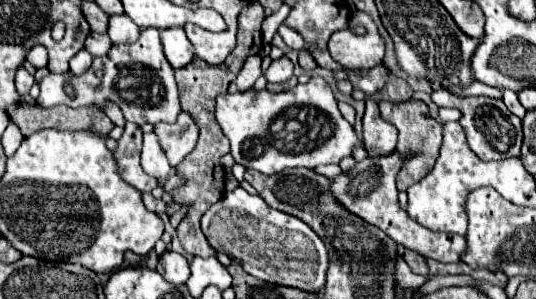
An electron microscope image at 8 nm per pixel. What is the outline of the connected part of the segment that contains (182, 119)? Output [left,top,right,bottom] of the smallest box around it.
[155,111,199,167]

